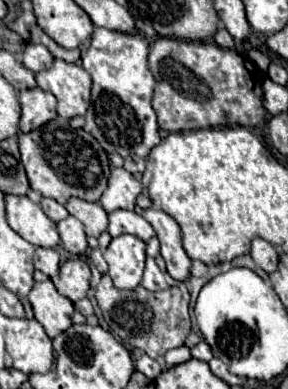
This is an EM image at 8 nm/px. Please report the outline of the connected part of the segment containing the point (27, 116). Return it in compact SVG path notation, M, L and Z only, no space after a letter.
M39 87L21 91L19 101L21 101L21 109L23 109L19 129L23 133L29 133L31 129L39 129L39 125L45 125L47 121L57 117L55 97Z

